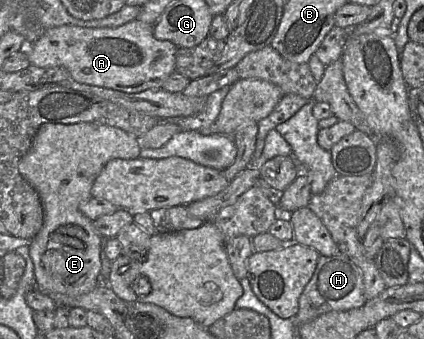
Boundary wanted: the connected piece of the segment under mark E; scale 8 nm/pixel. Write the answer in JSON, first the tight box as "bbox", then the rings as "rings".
{"bbox":[17,123,140,296],"rings":[[[44,123],[38,128],[29,150],[19,160],[17,166],[21,176],[38,192],[43,205],[43,225],[28,245],[38,291],[45,294],[62,293],[77,296],[90,292],[98,285],[102,268],[102,236],[94,228],[92,220],[80,212],[79,205],[92,198],[93,182],[108,161],[117,158],[135,159],[140,157],[140,152],[137,137],[107,124]]]}

